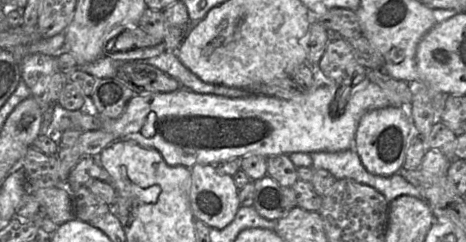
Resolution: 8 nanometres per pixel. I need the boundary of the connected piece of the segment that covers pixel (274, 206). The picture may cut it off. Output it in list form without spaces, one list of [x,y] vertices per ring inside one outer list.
[[[265,175],[255,181],[253,207],[257,213],[268,220],[279,220],[297,206],[292,187],[280,185],[271,176]]]

